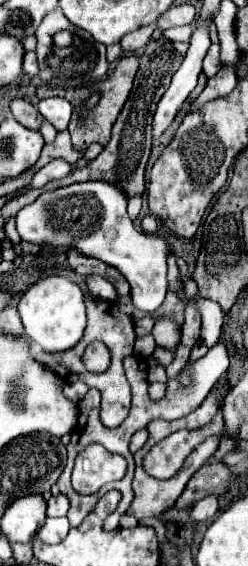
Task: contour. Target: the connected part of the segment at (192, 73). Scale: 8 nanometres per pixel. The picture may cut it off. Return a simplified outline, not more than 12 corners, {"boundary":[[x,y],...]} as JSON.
{"boundary":[[195,28],[187,56],[173,74],[153,118],[155,140],[169,128],[197,86],[209,44]]}

